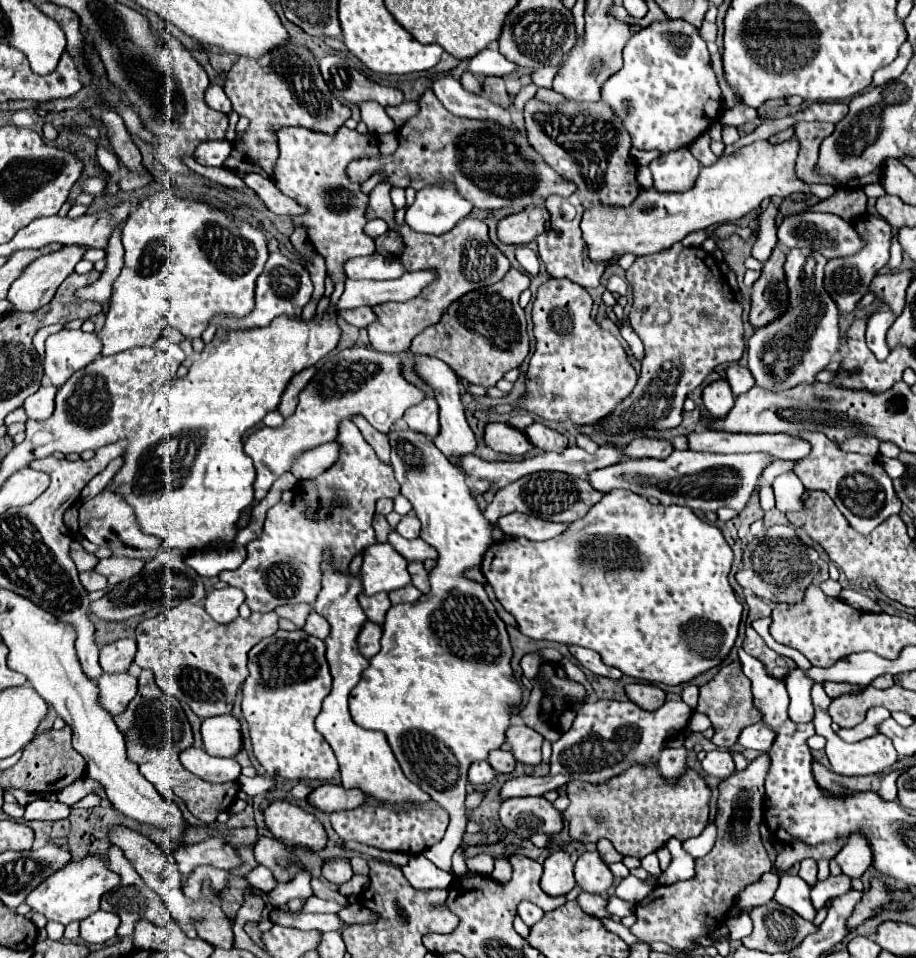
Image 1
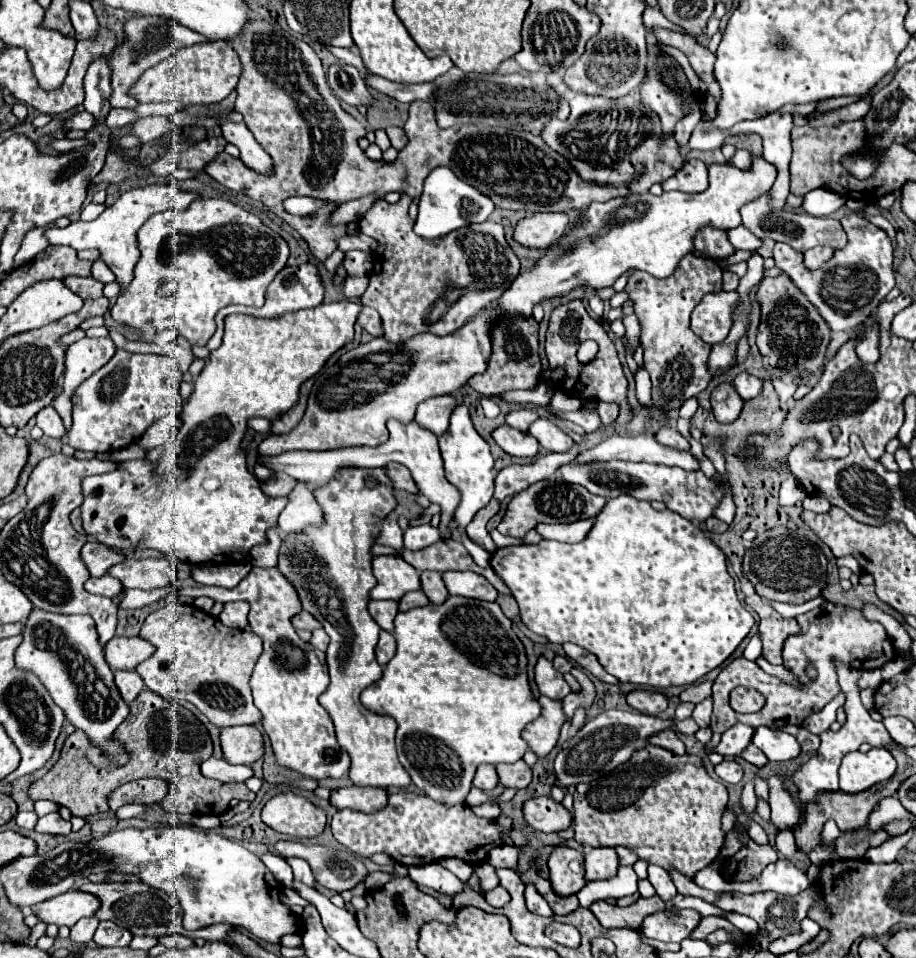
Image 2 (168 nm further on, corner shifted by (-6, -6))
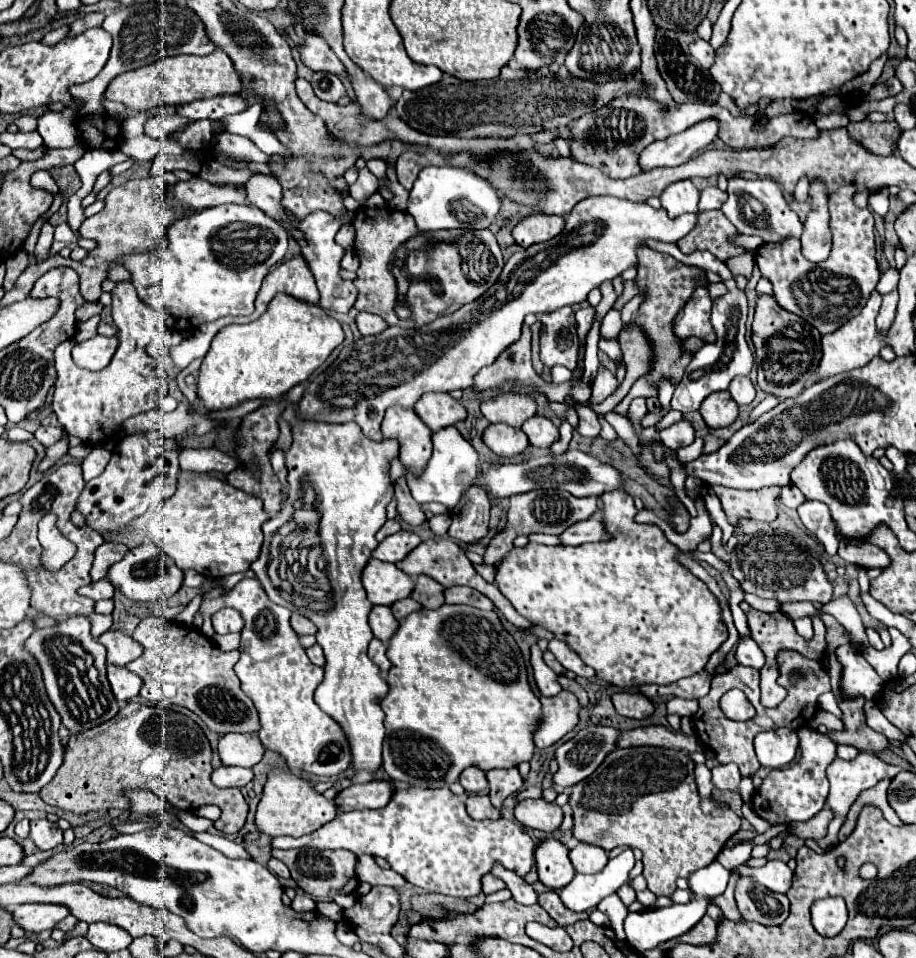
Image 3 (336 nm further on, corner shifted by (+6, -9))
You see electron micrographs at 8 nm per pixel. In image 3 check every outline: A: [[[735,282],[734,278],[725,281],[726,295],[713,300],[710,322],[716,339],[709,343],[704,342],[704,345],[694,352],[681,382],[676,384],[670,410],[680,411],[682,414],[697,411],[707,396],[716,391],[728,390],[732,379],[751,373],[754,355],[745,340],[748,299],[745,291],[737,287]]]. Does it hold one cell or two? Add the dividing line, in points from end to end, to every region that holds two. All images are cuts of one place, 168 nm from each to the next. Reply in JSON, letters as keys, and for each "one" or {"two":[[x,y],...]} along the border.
{"A":"one"}

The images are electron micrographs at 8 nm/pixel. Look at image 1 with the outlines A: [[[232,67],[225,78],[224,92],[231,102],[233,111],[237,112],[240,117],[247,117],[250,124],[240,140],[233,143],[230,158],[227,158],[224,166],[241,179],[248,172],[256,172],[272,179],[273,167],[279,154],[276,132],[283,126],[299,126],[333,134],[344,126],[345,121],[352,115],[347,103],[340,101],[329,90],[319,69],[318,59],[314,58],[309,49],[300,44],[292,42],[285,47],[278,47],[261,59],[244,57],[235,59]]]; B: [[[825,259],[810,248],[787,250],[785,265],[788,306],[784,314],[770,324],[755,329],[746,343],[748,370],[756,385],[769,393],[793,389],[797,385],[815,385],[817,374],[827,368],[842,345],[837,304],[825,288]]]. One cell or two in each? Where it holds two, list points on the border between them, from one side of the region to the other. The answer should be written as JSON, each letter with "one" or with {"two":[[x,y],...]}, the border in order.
{"A":"one","B":"one"}

